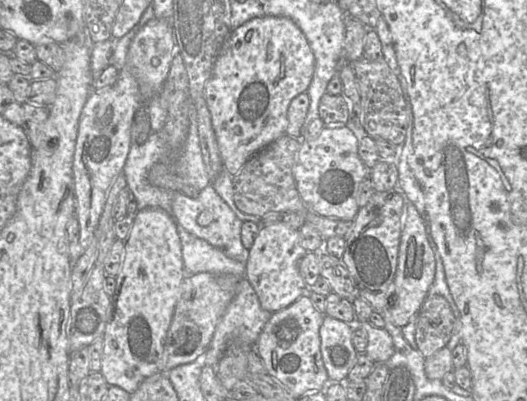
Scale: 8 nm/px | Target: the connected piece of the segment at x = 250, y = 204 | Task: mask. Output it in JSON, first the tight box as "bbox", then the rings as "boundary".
{"bbox":[232,134,353,240],"boundary":[[[285,134],[253,154],[232,177],[234,203],[241,212],[255,216],[263,216],[269,212],[299,213],[304,216],[306,222],[320,232],[325,240],[331,237],[344,238],[353,221],[319,215],[310,210],[299,195],[294,178],[294,167],[301,144],[300,137],[290,137]]]}

